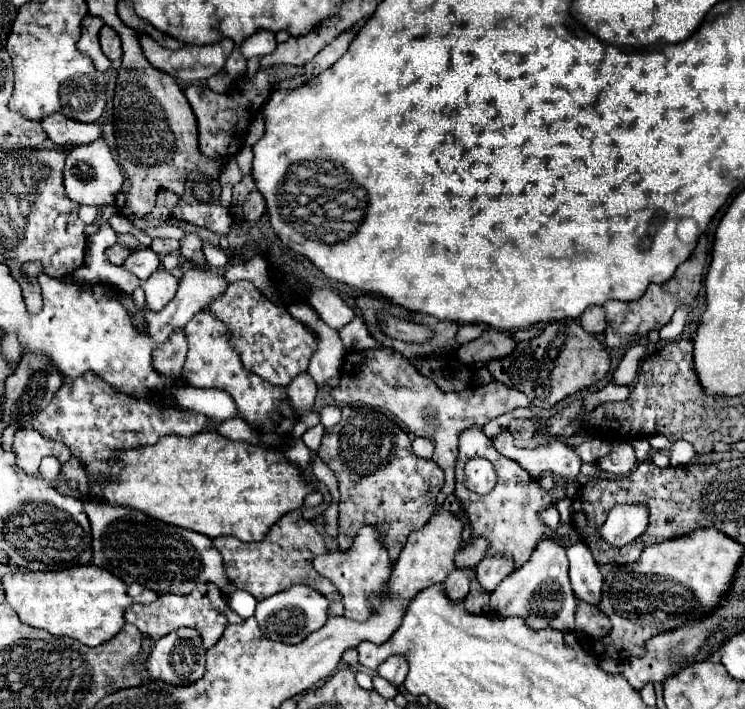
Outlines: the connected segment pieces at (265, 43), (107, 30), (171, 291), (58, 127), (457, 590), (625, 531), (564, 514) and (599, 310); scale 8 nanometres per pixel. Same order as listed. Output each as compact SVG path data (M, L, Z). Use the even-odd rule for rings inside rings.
M256 32L252 34L250 38L246 38L242 44L240 44L240 52L246 60L250 58L258 58L258 56L266 56L270 52L274 52L276 48L276 40L274 40L274 34L272 32Z
M102 26L102 30L100 30L100 44L102 44L102 52L104 52L110 60L118 60L118 58L122 56L120 36L116 34L114 28Z
M156 270L148 280L142 282L142 288L146 292L148 306L152 310L160 310L176 294L178 278L174 274L170 274L170 272L166 272L166 270Z
M50 114L46 118L40 120L40 126L44 128L46 136L56 144L56 146L80 146L80 144L88 144L94 142L102 136L102 130L98 124L84 124L84 122L76 122L70 120L62 114Z
M456 568L452 572L452 576L446 578L446 592L452 600L462 600L466 594L468 594L468 588L470 588L470 580L474 578L474 572L470 572L472 568Z
M616 504L600 526L600 538L610 546L626 546L648 528L648 520L648 504Z
M560 498L558 502L556 502L556 508L558 508L558 512L560 514L560 519L565 523L571 523L572 518L572 498Z
M588 306L586 312L580 316L580 324L586 332L602 334L606 330L606 314L602 306Z

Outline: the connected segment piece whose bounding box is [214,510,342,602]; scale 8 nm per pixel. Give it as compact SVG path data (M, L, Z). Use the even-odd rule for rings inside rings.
M300 510L284 514L260 542L240 542L234 536L220 536L214 540L214 546L222 552L222 558L226 562L224 570L230 584L250 592L256 600L264 600L274 592L286 590L292 584L312 586L330 602L338 602L342 598L336 586L312 568L312 558L326 552L326 544L312 522L300 514Z

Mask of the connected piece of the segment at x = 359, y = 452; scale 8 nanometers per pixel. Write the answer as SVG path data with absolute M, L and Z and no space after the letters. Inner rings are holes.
M344 406L342 420L328 428L318 448L318 456L336 474L340 484L338 502L338 542L350 548L352 536L360 526L372 524L382 528L382 538L396 562L410 532L430 518L436 496L444 484L444 472L432 460L418 458L412 452L410 436L396 420L366 406Z

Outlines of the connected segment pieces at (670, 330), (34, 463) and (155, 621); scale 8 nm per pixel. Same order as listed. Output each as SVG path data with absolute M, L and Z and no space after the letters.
M690 304L680 306L680 308L674 312L672 320L670 320L666 326L660 328L660 338L676 338L676 336L680 336L682 330L684 330L684 324L686 324L686 320L688 320L690 310L692 310Z
M22 428L14 434L14 454L20 462L20 468L24 468L28 474L38 472L42 456L56 456L60 462L70 458L70 450L64 444L44 438L34 428Z
M198 584L190 594L186 596L174 596L174 594L160 594L152 604L132 604L126 612L124 612L126 622L136 624L136 628L150 636L152 640L158 640L160 636L166 636L168 632L180 628L180 626L192 626L200 632L204 648L210 648L212 644L216 644L216 640L222 636L222 630L226 626L226 616L216 612L212 608L212 604L206 598L206 586Z

